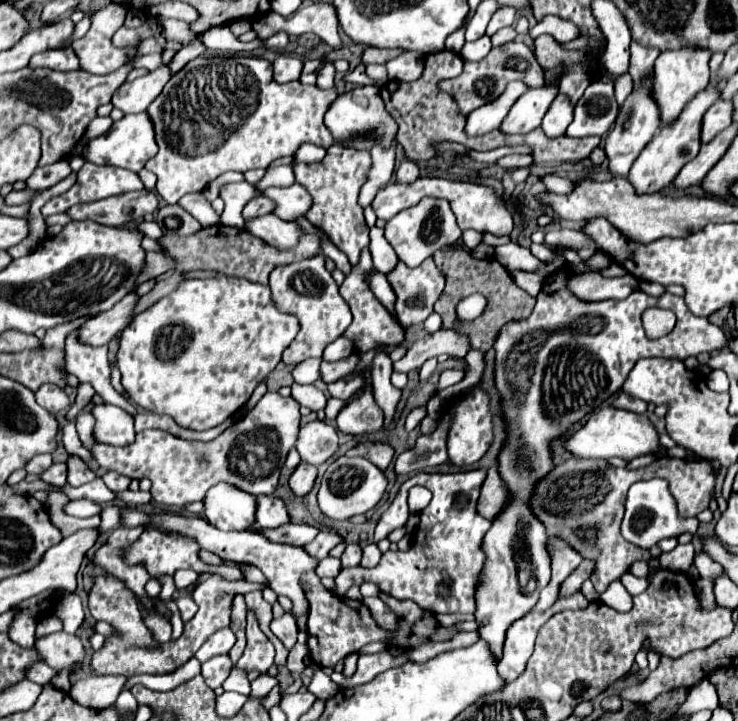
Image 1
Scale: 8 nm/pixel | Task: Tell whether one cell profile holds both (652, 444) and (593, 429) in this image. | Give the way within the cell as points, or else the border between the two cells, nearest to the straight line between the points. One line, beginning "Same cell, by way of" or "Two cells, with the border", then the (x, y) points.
Same cell, by way of (647, 443)

